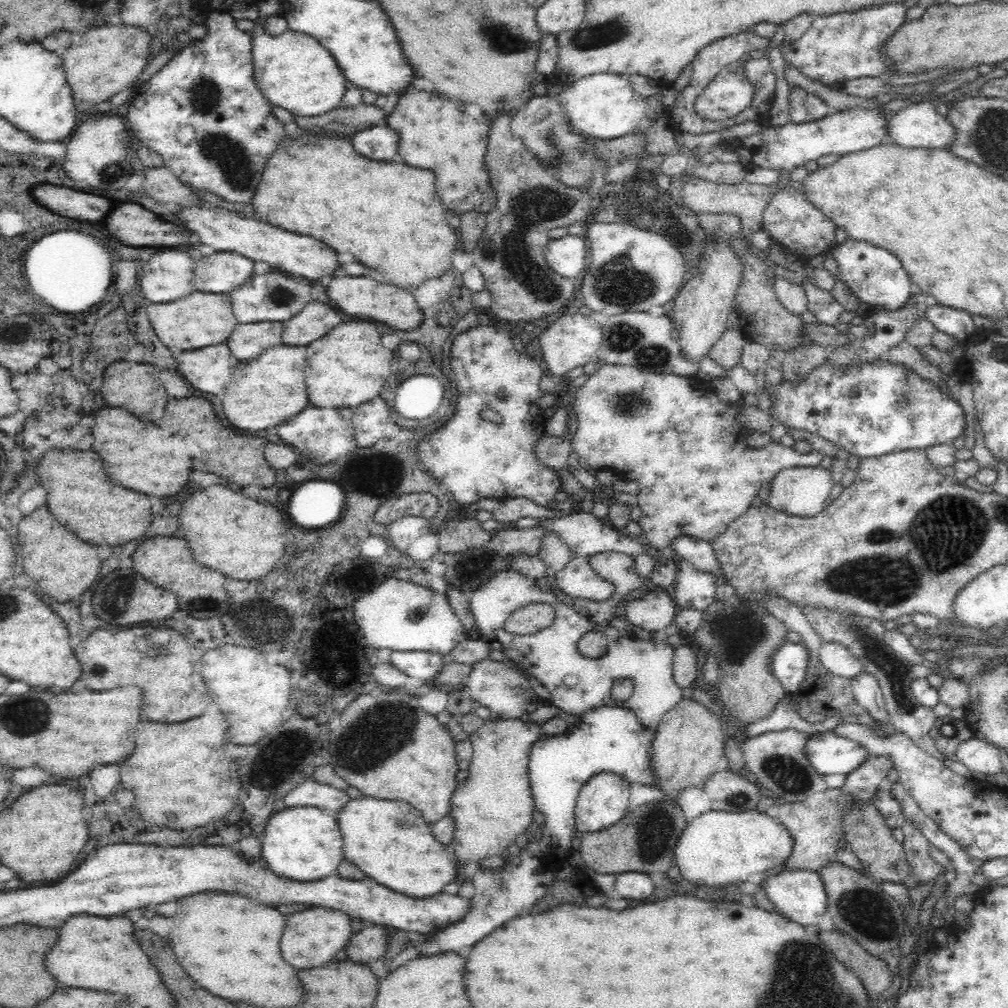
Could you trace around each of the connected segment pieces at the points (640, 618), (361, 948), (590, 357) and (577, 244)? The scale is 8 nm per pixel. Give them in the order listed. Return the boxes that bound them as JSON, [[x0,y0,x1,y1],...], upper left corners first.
[[623,587,677,631],[346,925,389,964],[538,312,603,378],[545,234,588,278]]

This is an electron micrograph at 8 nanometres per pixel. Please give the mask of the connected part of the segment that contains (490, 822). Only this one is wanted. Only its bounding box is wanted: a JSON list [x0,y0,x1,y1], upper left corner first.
[449,717,542,864]

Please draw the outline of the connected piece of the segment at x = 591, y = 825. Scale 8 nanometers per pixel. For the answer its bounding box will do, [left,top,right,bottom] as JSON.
[574,772,630,834]

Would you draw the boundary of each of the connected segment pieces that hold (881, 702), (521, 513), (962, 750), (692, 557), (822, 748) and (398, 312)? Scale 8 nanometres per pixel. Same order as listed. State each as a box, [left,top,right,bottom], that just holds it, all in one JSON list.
[[850,671,891,723],[492,497,556,523],[953,738,1002,777],[670,536,722,578],[804,731,867,774],[326,275,424,330]]

